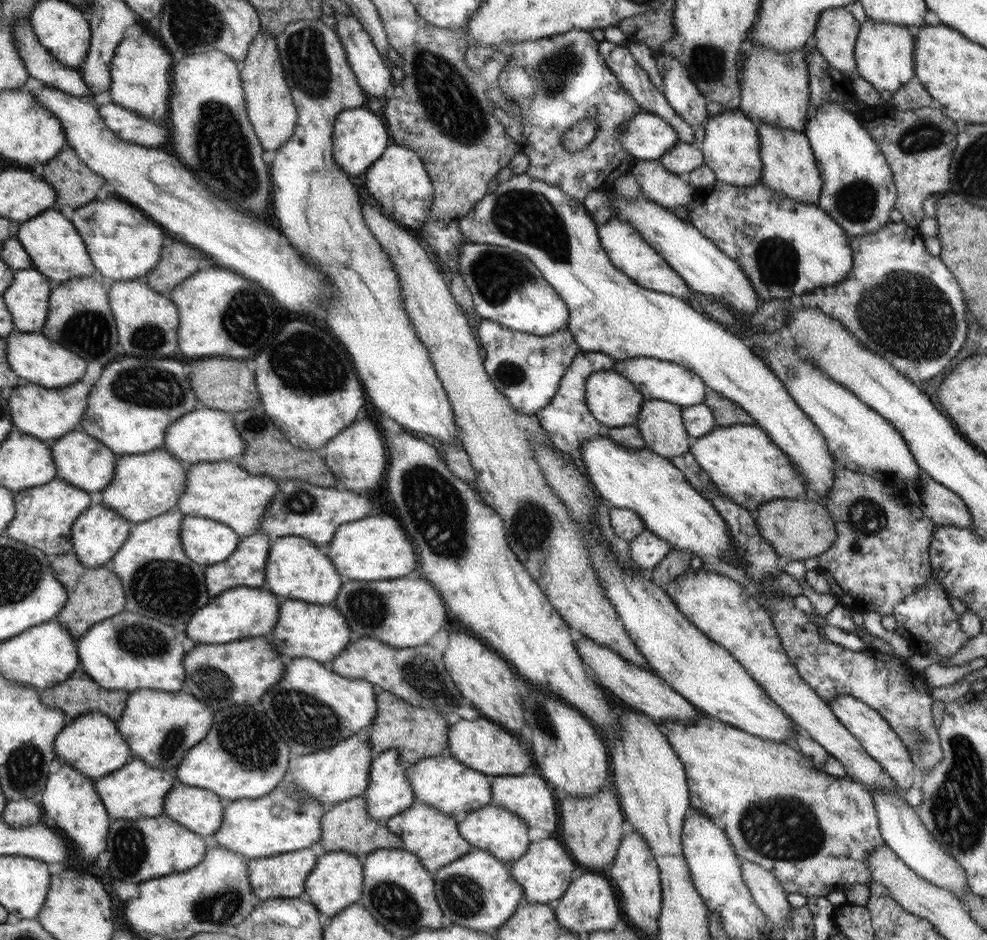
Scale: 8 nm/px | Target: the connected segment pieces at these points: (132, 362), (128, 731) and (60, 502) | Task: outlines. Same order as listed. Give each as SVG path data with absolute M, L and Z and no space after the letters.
M125 355L103 367L100 378L92 385L81 424L83 432L111 448L116 456L146 454L162 448L168 426L194 410L196 404L182 362Z
M140 689L129 693L127 706L116 723L133 757L142 759L154 769L171 770L178 768L184 756L211 731L214 716L210 708L214 706L198 700L191 692Z
M58 476L50 483L17 492L15 497L17 515L7 530L8 535L51 557L73 552L71 528L75 520L95 503L93 494L68 484Z

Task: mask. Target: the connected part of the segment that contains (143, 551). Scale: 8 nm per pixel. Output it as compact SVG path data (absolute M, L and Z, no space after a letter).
M174 508L146 522L133 523L131 535L109 565L122 580L128 612L160 620L178 630L184 630L184 624L187 624L194 612L210 602L211 596L204 586L206 566L196 564L188 557L180 541L183 516L182 512Z

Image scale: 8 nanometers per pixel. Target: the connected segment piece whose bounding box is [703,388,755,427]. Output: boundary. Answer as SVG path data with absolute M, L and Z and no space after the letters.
M707 388L707 399L703 403L715 413L718 427L727 427L733 424L755 424L755 420L739 404L722 397L710 388Z

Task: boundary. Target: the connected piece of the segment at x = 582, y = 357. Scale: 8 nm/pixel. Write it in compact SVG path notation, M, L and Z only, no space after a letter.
M580 350L579 354L571 362L571 366L567 368L562 379L560 379L559 391L556 392L554 399L547 407L535 412L535 415L539 417L539 423L548 432L557 450L571 454L576 449L579 449L585 440L590 440L603 433L603 424L600 424L592 416L592 413L586 405L585 382L593 372L613 370L615 362L616 360L614 358L610 358L601 352L586 352Z

